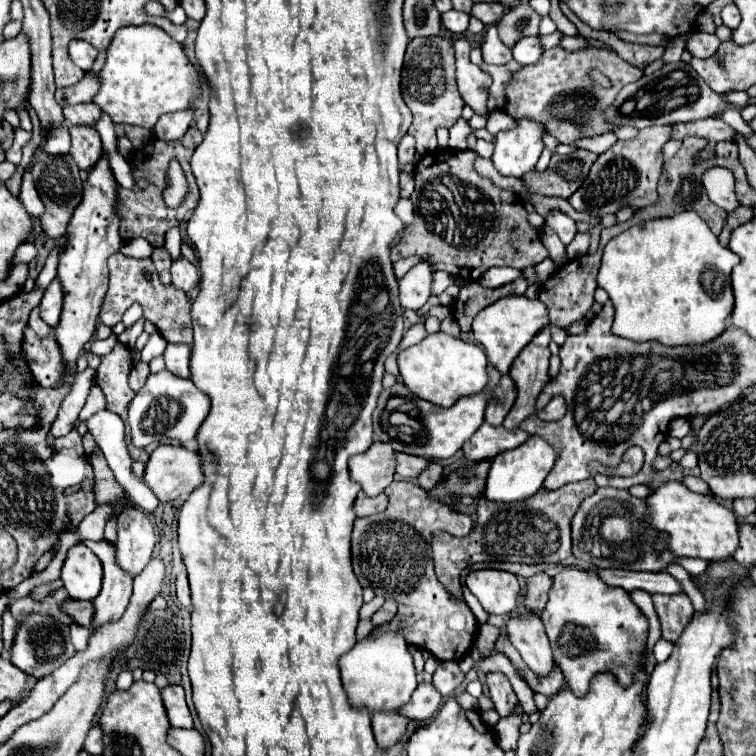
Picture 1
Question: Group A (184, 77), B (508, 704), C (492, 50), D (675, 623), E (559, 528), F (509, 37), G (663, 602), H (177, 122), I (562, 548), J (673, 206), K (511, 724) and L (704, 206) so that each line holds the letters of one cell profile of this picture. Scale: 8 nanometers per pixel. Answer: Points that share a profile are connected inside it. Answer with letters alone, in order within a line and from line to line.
A
B
C
D G
E I
F
H
J L
K

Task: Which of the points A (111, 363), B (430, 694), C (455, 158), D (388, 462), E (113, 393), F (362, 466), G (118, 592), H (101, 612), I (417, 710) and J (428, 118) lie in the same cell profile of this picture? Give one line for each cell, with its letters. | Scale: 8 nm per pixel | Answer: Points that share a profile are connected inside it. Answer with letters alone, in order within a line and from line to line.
A E
B I
C
D F
G H
J

